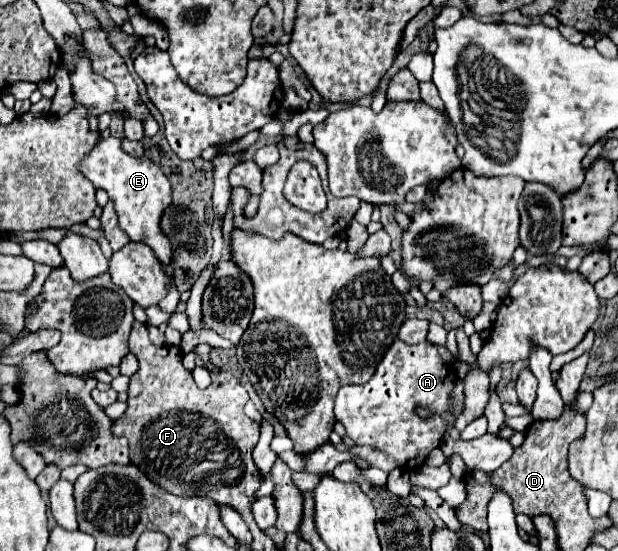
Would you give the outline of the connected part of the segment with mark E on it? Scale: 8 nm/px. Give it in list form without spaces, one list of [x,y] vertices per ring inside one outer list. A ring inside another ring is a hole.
[[[110,136],[110,138],[104,138],[98,146],[94,146],[92,152],[80,162],[80,172],[96,188],[104,188],[108,192],[108,196],[116,204],[120,228],[124,228],[124,232],[130,236],[132,242],[148,244],[154,250],[154,254],[158,256],[158,260],[166,266],[166,272],[172,276],[172,268],[168,266],[172,248],[168,244],[168,238],[160,230],[160,216],[166,210],[166,206],[170,206],[170,202],[172,202],[170,182],[162,174],[162,170],[146,156],[134,158],[134,156],[126,154],[120,148],[120,140]]]

